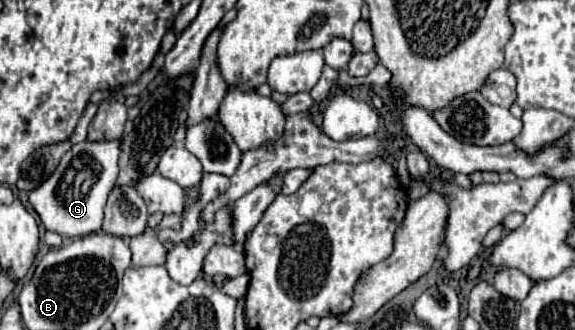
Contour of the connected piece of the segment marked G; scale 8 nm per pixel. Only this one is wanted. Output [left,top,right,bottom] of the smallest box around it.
[30,139,120,237]

